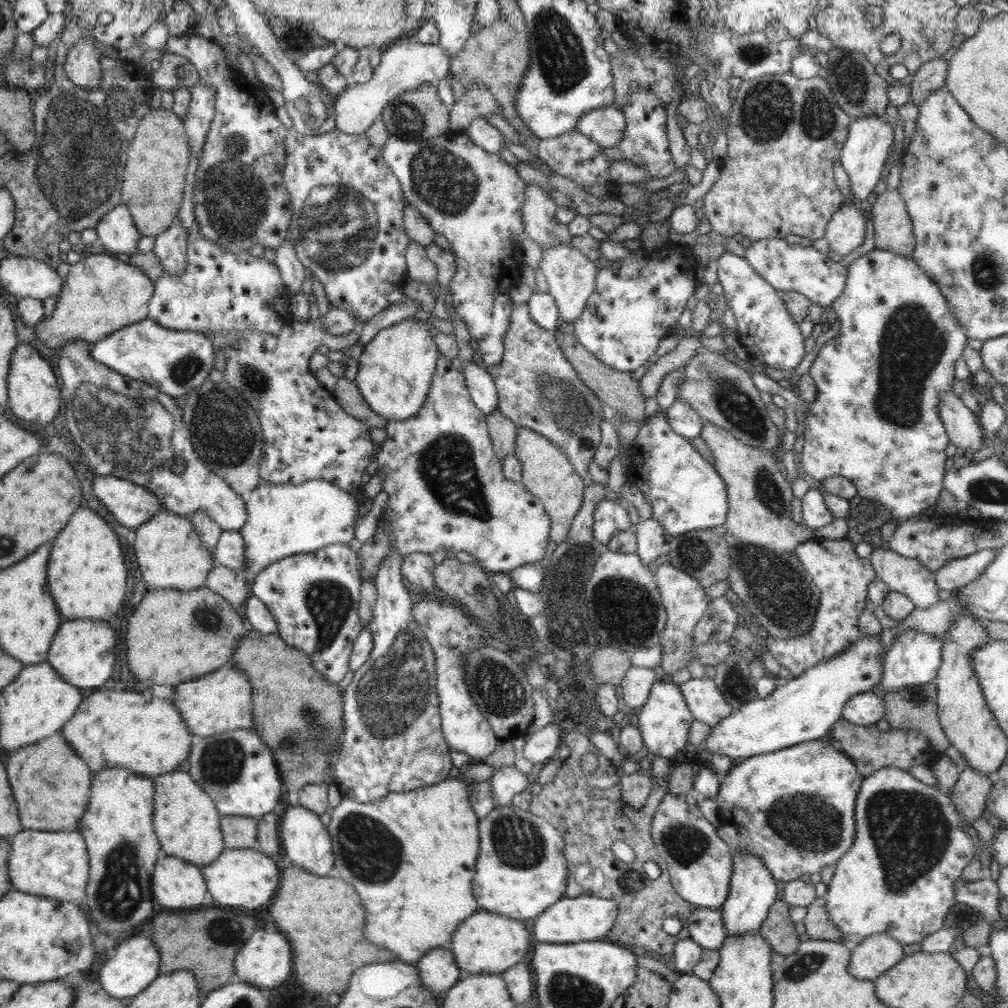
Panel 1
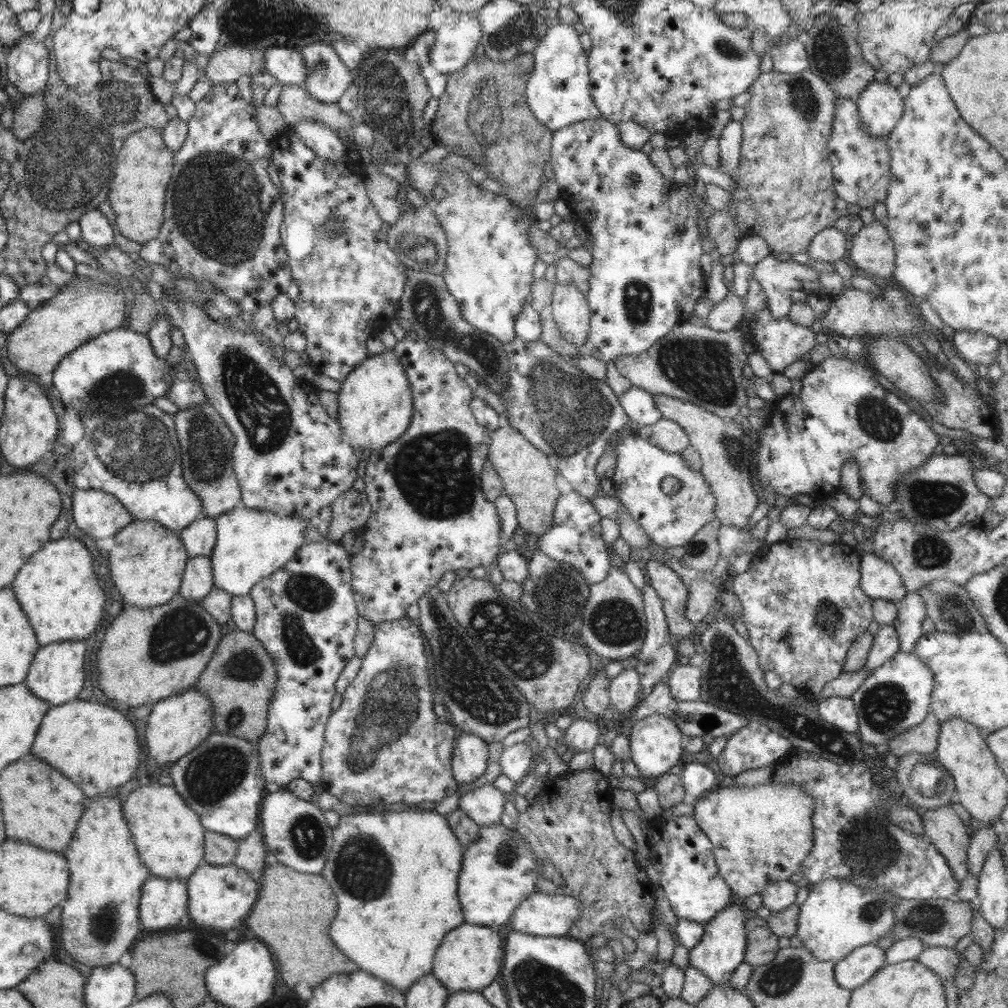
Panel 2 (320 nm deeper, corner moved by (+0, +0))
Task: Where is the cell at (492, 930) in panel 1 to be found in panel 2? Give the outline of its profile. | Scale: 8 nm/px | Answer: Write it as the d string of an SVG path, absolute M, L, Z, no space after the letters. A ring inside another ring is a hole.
M466 922L449 930L435 952L432 975L446 987L449 995L461 991L480 992L499 979L504 961L502 936L492 928Z

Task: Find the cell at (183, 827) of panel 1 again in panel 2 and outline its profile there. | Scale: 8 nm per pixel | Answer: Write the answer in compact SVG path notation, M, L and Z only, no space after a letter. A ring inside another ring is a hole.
M152 784L138 787L123 802L122 812L139 857L150 875L186 880L204 861L206 830L197 813L178 796L172 786Z

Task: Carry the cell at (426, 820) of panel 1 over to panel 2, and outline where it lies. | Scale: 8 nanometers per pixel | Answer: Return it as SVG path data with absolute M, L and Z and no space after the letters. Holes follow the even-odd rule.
M395 807L394 810L376 814L363 810L360 814L354 813L340 816L339 823L332 829L332 832L333 845L321 872L322 876L326 878L326 882L334 890L336 900L338 900L338 914L336 914L334 922L330 924L330 938L340 948L340 952L344 952L354 964L358 964L360 970L364 970L380 980L386 980L386 983L394 986L398 991L406 993L416 983L416 980L422 979L422 976L426 976L432 971L436 956L435 952L438 946L440 946L444 935L449 930L465 922L457 893L458 875L462 868L461 862L465 849L460 844L458 838L456 838L454 832L452 832L450 826L448 826L447 817L442 816L438 809L432 811L425 809L405 811L401 807Z

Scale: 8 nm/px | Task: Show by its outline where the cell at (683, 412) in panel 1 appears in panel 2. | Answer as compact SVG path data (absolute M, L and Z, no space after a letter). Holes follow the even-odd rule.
M664 417L650 426L641 426L636 434L664 452L681 453L689 445L688 433L677 422Z

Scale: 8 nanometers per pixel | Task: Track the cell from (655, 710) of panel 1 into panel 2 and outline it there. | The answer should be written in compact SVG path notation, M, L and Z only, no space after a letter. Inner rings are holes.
M651 714L636 721L631 732L629 735L631 759L642 776L658 779L664 773L670 772L670 768L687 759L683 732L673 720L666 718L663 714Z

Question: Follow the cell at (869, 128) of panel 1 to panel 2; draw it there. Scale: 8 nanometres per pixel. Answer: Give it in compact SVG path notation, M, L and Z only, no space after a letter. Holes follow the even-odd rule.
M873 81L864 87L855 102L862 132L872 140L884 140L903 115L903 99L898 89L889 83Z

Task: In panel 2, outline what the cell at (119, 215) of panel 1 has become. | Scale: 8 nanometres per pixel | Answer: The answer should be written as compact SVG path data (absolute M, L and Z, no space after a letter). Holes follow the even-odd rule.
M99 208L85 212L77 223L81 228L81 237L92 247L109 247L114 242L114 228L110 220Z

